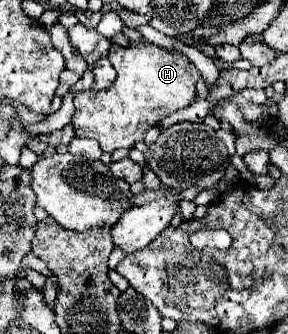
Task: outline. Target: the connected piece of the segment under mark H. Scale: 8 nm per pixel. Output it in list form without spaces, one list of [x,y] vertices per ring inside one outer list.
[[[141,39],[129,47],[111,47],[109,61],[117,71],[115,83],[99,92],[91,89],[75,93],[73,113],[75,135],[97,139],[105,153],[113,153],[121,147],[135,147],[135,143],[143,141],[153,123],[177,109],[191,105],[195,99],[195,83],[199,81],[201,73],[181,53],[165,51]]]

